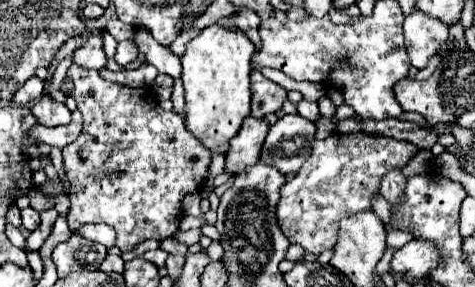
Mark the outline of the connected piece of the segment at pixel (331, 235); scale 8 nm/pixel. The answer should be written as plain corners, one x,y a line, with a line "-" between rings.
364,132
332,134
324,140
314,140
312,154
300,172
280,188
278,224
282,232
290,242
300,244
312,254
332,248
336,244
338,222
344,216
368,210
372,194
380,188
380,178
390,168
404,166
416,152
414,144

